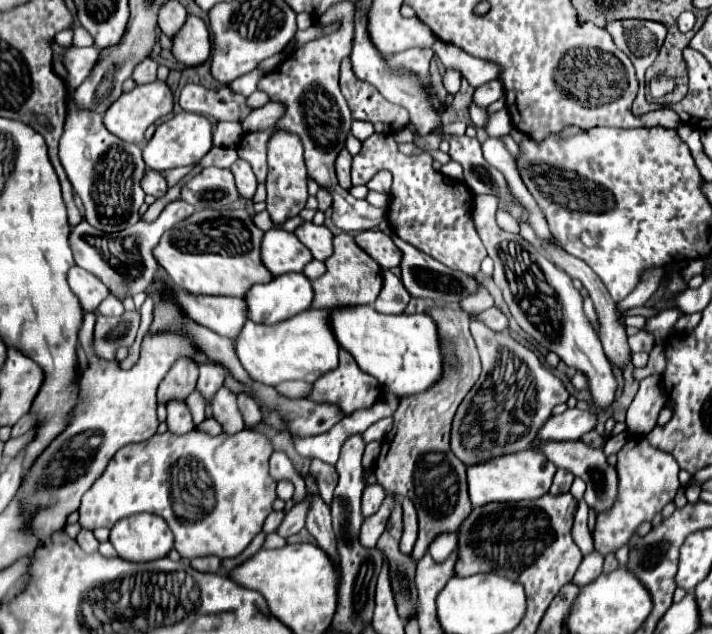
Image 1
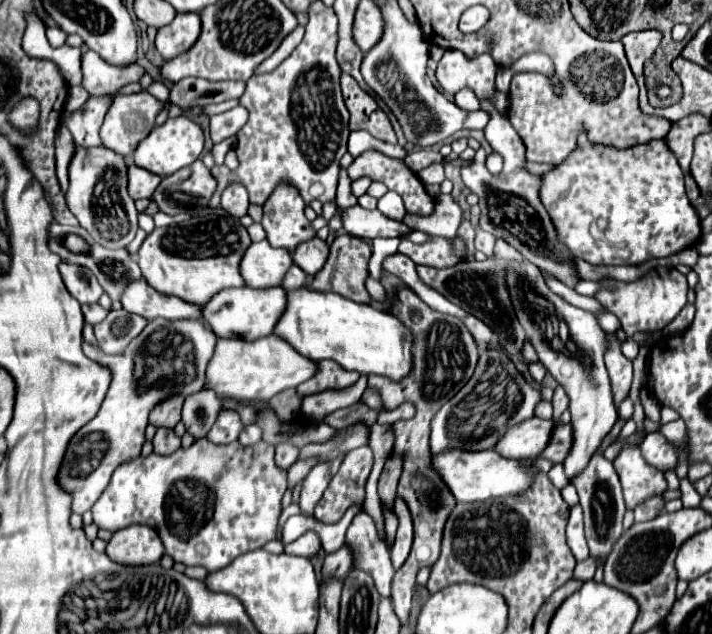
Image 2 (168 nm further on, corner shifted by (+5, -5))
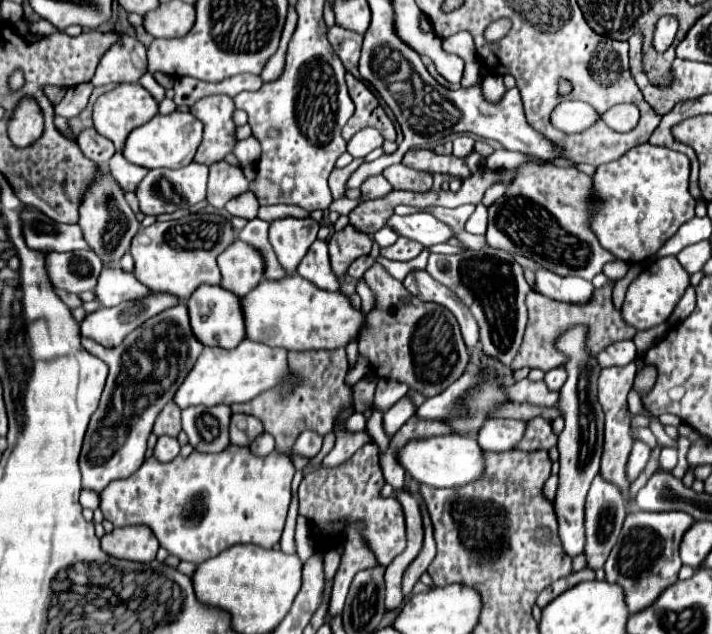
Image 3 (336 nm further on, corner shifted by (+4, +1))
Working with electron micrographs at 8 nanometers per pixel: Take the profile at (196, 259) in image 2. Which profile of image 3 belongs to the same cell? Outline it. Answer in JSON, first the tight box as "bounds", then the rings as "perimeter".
{"bounds":[130,211,234,299],"perimeter":[[[200,211],[196,215],[186,215],[168,223],[154,223],[150,227],[140,227],[130,245],[130,255],[134,259],[134,275],[150,291],[166,291],[180,299],[188,299],[190,293],[208,283],[218,285],[220,271],[216,257],[234,241],[234,229],[226,217],[214,211]]]}

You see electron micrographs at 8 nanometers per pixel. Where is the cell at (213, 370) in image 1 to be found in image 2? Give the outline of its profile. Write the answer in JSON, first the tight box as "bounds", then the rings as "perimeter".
{"bounds":[181,391,221,439],"perimeter":[[[199,391],[185,397],[181,419],[187,425],[187,431],[201,439],[215,423],[219,411],[221,411],[219,397],[213,395],[213,391]]]}

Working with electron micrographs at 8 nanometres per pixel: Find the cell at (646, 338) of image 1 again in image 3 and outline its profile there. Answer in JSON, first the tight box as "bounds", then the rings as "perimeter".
{"bounds":[598,341,636,369],"perimeter":[[[618,341],[598,353],[598,365],[602,365],[602,369],[626,365],[634,359],[636,359],[636,347],[632,341]]]}

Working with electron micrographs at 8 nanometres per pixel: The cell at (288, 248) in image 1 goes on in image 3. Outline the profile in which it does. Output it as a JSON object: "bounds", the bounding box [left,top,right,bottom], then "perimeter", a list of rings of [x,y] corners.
{"bounds":[218,239,264,297],"perimeter":[[[240,239],[218,255],[218,267],[222,273],[220,287],[240,297],[252,291],[264,279],[262,255],[254,247],[244,245]]]}

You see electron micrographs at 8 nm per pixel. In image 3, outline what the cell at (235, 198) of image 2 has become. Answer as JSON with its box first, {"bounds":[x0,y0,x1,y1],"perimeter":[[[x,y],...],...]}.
{"bounds":[226,191,258,219],"perimeter":[[[246,191],[242,195],[238,195],[236,199],[230,199],[226,203],[226,211],[234,217],[244,217],[244,219],[254,219],[258,215],[258,199],[254,197],[254,193]]]}

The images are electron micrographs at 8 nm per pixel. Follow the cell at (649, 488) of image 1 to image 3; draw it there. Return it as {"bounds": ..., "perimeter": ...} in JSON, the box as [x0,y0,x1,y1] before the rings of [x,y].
{"bounds":[628,441,650,481],"perimeter":[[[636,441],[634,447],[632,447],[632,453],[630,453],[630,459],[628,459],[628,477],[634,481],[640,471],[646,467],[648,463],[648,457],[650,457],[650,447],[642,441]]]}

